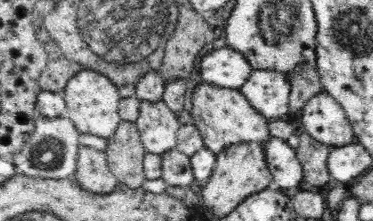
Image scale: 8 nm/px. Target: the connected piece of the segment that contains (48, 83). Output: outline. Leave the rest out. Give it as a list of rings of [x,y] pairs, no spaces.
[[[38,23],[37,38],[46,50],[48,60],[46,67],[38,78],[38,87],[42,91],[62,93],[63,88],[70,78],[78,74],[83,67],[79,62],[74,62],[62,53],[62,50],[55,44],[44,25]]]

